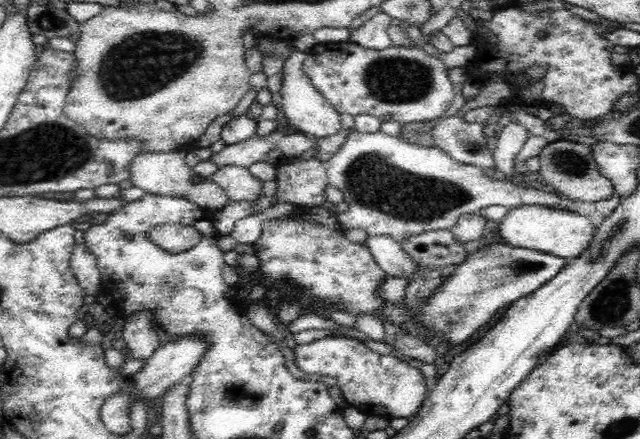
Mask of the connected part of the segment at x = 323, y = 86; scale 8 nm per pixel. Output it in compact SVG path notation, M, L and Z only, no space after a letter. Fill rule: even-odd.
M351 42L317 43L307 52L304 72L326 100L341 114L357 117L361 114L375 116L381 123L395 120L402 125L412 122L426 122L439 119L455 100L447 68L437 58L427 55L418 47L395 47L371 50Z

